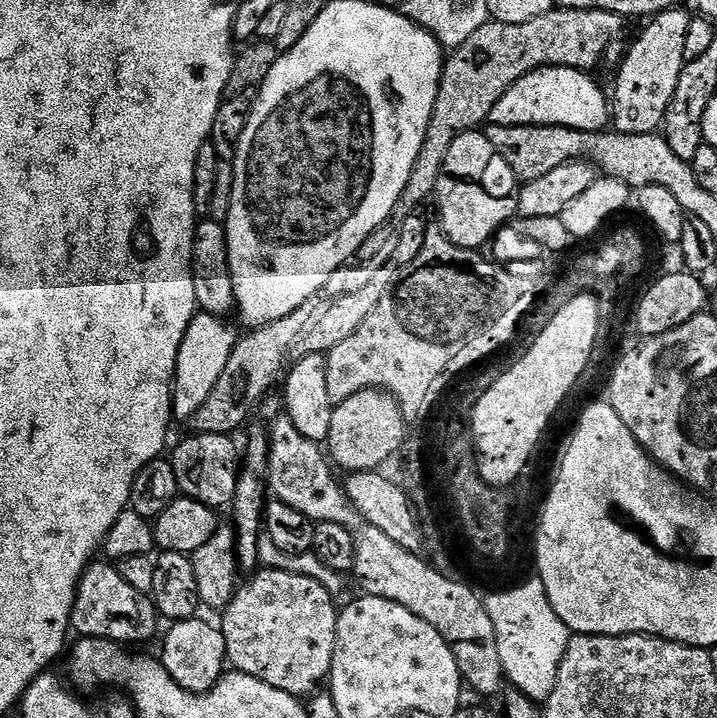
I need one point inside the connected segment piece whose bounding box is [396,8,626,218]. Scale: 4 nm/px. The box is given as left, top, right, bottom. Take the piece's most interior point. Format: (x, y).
(478, 74)

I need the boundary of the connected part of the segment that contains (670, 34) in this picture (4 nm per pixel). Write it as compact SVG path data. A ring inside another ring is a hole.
M683 7L669 8L667 12L659 13L651 21L652 24L627 49L623 57L624 65L620 68L620 81L616 84L616 100L614 96L614 124L617 129L642 134L643 132L656 132L661 127L664 111L667 110L668 100L672 99L677 89L679 75L685 66L684 43L688 32L689 13L684 13Z

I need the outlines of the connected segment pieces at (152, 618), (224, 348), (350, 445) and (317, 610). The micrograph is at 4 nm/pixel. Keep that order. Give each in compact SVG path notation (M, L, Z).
M96 560L88 565L76 588L71 610L71 629L75 633L77 631L76 634L83 639L109 640L121 646L148 641L158 621L154 603L145 593L127 585L115 565L101 561Z
M197 314L182 338L172 394L172 411L177 421L191 421L198 406L202 406L202 402L206 402L210 395L210 390L214 390L214 382L218 382L222 370L226 370L226 358L230 358L232 348L238 339L238 332L223 323L226 322L221 317Z
M364 389L333 407L326 448L331 461L345 472L375 471L383 460L399 451L408 436L406 430L400 406L388 392Z
M268 569L257 571L252 577L253 580L249 584L241 583L236 589L236 594L232 601L228 603L227 608L223 609L222 616L224 621L219 621L218 627L224 636L226 642L226 654L228 655L227 663L231 665L235 671L245 672L247 676L258 678L262 682L266 682L270 686L274 686L278 690L282 690L286 694L297 698L308 698L313 695L321 687L320 684L329 679L332 674L332 659L334 658L334 638L336 637L336 617L338 615L338 604L335 604L333 593L328 592L326 586L322 582L316 581L312 577L304 577L302 574L282 572L278 569Z

